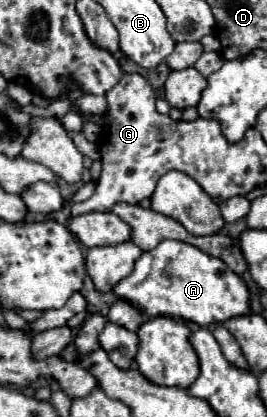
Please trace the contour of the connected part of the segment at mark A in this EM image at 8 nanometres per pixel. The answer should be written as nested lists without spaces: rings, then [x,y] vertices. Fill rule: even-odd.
[[[175,240],[161,242],[157,248],[143,252],[141,258],[135,262],[135,270],[113,286],[113,294],[121,300],[131,302],[151,318],[173,316],[173,318],[191,320],[199,326],[209,326],[213,324],[213,320],[225,322],[229,318],[243,316],[249,312],[249,290],[241,276],[229,270],[223,264],[223,260],[211,258],[209,254],[203,254],[195,246],[185,242],[175,242]],[[153,258],[167,260],[167,266],[163,270],[163,276],[169,278],[167,286],[163,286],[151,276]],[[141,276],[147,278],[141,282]]]

